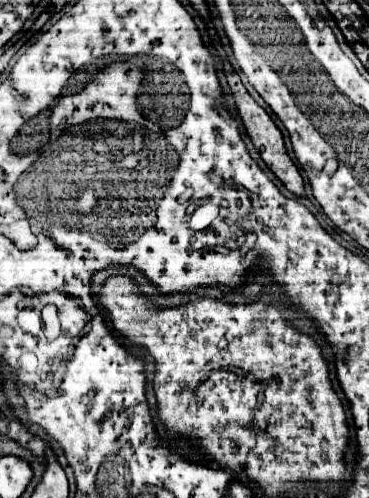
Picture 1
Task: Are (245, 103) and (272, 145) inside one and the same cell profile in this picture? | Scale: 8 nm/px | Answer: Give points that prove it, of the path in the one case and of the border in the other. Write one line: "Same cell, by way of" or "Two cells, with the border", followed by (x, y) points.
Same cell, by way of (251, 124), (272, 140)

